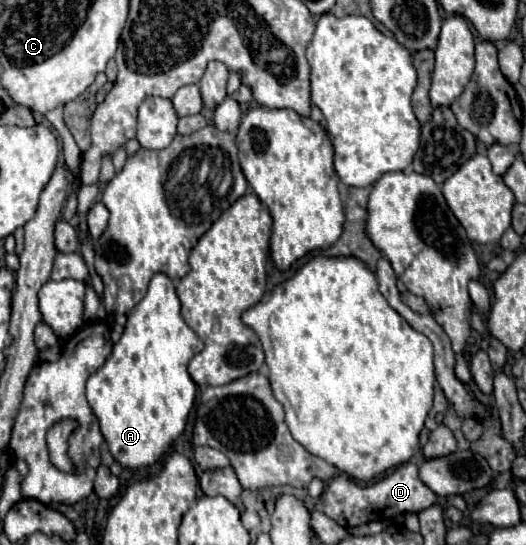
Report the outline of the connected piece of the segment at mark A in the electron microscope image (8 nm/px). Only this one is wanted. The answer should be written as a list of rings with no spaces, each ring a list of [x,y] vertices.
[[[163,273],[153,275],[147,295],[143,297],[139,305],[135,305],[135,309],[127,317],[125,331],[121,339],[113,345],[111,357],[87,381],[87,399],[89,399],[93,413],[99,419],[109,453],[121,467],[131,469],[131,471],[145,469],[145,467],[149,469],[157,465],[169,453],[169,447],[173,445],[173,441],[185,431],[187,415],[195,403],[197,387],[187,373],[187,363],[197,353],[203,351],[203,343],[187,327],[179,309],[181,305],[175,293],[175,283]]]

